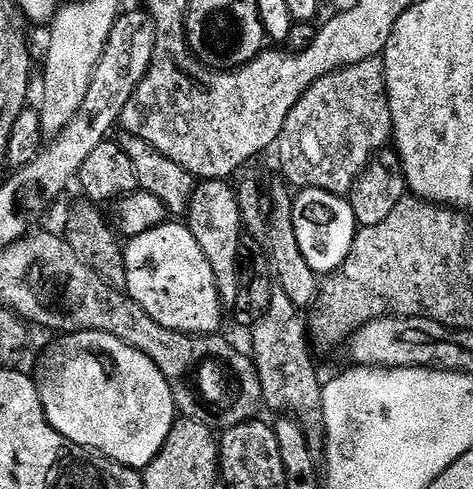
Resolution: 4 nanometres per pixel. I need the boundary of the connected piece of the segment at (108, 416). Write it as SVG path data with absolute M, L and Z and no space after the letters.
M73 332L60 335L58 339L42 353L43 361L37 375L39 397L53 430L69 438L69 442L99 452L125 468L146 469L161 450L177 419L174 394L161 370L141 350L134 349L113 334Z

